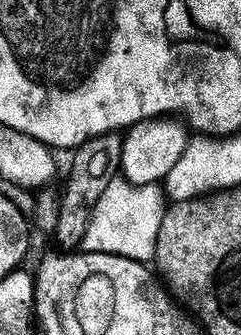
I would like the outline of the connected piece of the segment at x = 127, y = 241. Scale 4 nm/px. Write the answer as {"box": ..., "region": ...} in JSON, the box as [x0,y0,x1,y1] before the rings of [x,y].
{"box":[82,180,169,263],"region":[[[126,180],[111,183],[91,212],[82,249],[88,254],[116,254],[134,262],[154,263],[163,218],[169,209],[169,202],[163,199],[159,189],[158,185],[136,186]]]}

